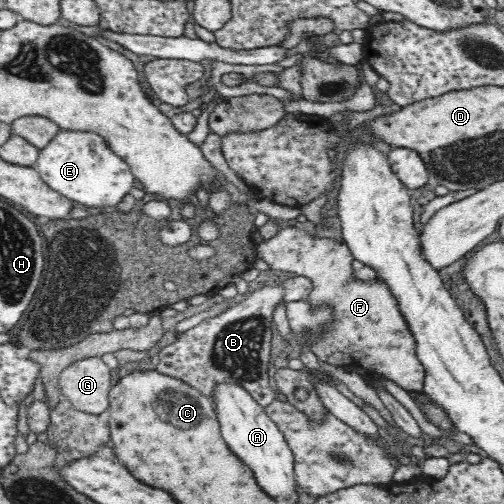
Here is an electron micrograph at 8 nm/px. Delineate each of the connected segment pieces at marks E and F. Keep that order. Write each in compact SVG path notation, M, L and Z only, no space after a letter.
M59 128L56 136L44 148L39 149L34 167L50 188L71 201L92 208L116 206L130 192L135 178L130 165L114 154L102 136L90 130Z
M287 225L280 228L274 237L260 243L256 250L258 258L262 259L270 269L294 272L298 276L309 278L312 281L312 292L307 300L312 306L323 304L333 308L335 319L329 331L323 339L311 346L311 351L317 358L320 358L322 362L330 362L338 368L341 366L348 372L355 372L362 376L386 376L386 378L394 380L398 386L402 386L407 392L423 390L426 369L418 360L416 341L407 325L406 317L399 311L398 300L391 293L390 287L380 279L377 281L354 279L354 275L352 275L354 256L342 238L311 236L300 228Z

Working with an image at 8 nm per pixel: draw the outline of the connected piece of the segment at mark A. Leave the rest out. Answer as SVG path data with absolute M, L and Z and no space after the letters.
M216 382L212 386L212 402L220 423L220 432L232 453L238 456L250 467L258 485L272 499L284 496L292 502L298 501L296 493L296 476L294 471L294 456L282 431L268 416L265 407L260 406L257 400L243 387L229 382Z

